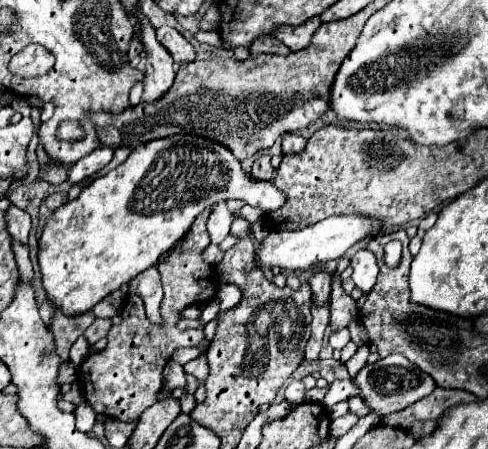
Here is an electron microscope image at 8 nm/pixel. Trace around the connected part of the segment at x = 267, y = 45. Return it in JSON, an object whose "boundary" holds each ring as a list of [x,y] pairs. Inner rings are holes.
{"boundary":[[[261,37],[261,41],[253,41],[251,45],[251,55],[261,55],[261,53],[271,53],[271,55],[289,55],[289,47],[283,45],[275,37]]]}

